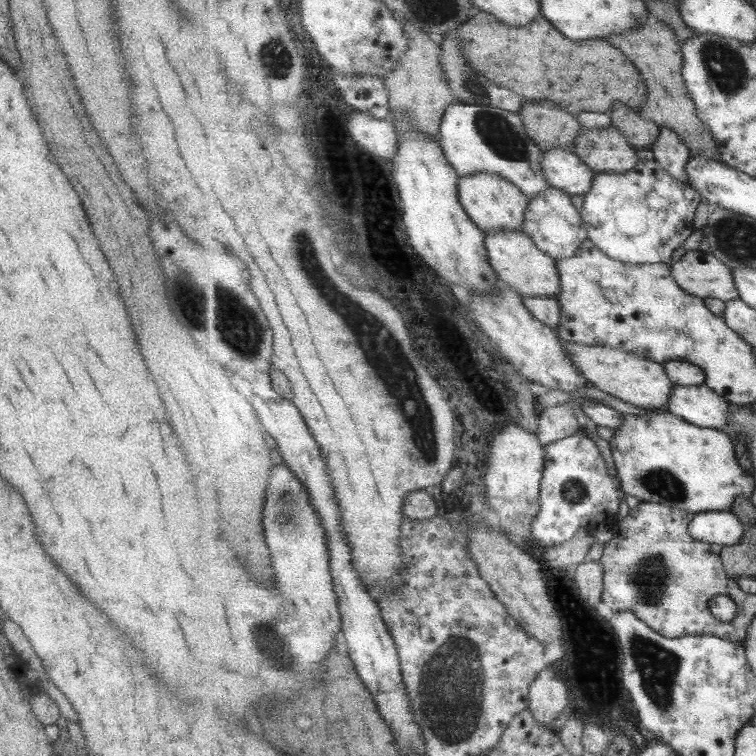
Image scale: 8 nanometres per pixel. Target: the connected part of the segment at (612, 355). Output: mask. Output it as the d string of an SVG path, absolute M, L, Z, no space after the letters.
M561 340L565 344L569 359L573 360L585 379L599 391L607 392L641 409L659 412L661 408L667 408L675 385L665 371L664 364L629 354L627 350L615 350L609 346L579 346L575 342Z

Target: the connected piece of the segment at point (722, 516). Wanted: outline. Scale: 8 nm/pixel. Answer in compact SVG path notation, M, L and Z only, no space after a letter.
M732 510L697 513L689 525L693 538L723 547L736 545L745 529L744 522Z

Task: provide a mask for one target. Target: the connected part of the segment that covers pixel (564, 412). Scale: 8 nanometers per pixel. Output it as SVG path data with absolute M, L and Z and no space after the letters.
M562 403L545 408L539 416L538 437L545 445L569 438L579 433L579 420L575 416L577 406Z

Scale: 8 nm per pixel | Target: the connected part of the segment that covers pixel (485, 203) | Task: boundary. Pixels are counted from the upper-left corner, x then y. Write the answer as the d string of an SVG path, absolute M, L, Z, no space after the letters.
M475 173L460 177L460 201L477 226L486 233L494 229L521 230L530 198L507 178L497 173Z

